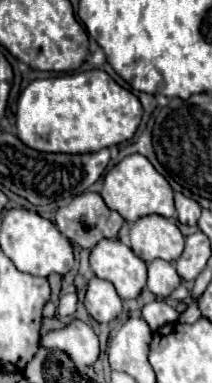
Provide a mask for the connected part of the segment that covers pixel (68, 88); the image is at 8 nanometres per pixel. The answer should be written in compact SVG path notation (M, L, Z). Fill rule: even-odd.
M92 69L32 81L18 97L16 135L46 153L92 153L134 137L142 119L138 97L120 87L106 71Z

